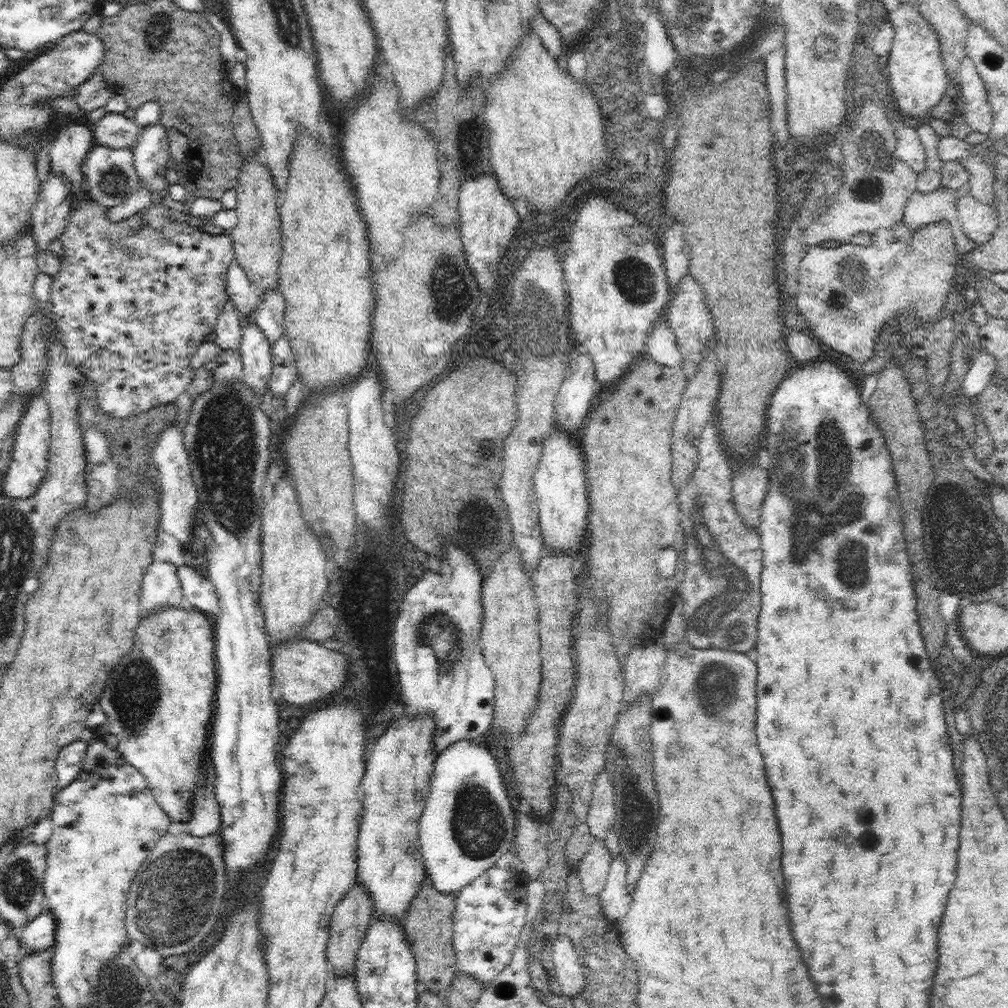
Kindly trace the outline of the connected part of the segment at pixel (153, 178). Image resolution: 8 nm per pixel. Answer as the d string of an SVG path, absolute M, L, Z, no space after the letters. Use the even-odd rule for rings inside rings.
M152 124L139 135L133 147L134 168L141 183L146 183L151 196L170 186L166 180L166 168L170 159L167 128L162 124Z

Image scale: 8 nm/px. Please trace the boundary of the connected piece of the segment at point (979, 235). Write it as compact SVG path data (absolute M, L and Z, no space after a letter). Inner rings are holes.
M966 191L958 199L957 207L964 233L976 246L988 242L992 234L998 231L999 215L995 205L982 203L971 192Z

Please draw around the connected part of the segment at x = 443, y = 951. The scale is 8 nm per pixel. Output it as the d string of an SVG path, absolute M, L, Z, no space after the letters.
M425 875L416 897L412 899L408 914L403 920L406 939L410 941L416 963L416 976L421 988L446 993L452 983L452 978L458 969L453 947L453 914L456 906L456 893L442 893L434 887L432 879Z

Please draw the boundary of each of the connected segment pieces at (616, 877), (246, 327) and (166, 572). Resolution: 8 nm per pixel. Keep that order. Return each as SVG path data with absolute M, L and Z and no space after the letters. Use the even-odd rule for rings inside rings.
M620 853L613 858L605 887L600 891L599 897L606 919L619 922L626 916L632 900L628 894L628 882L626 882L626 872L628 872L626 859Z
M239 321L242 332L242 343L240 343L240 354L243 363L243 378L258 397L264 396L266 387L272 376L272 352L270 341L266 339L264 331L252 323Z
M151 562L144 574L140 594L140 614L146 616L164 607L179 606L183 589L172 562Z

